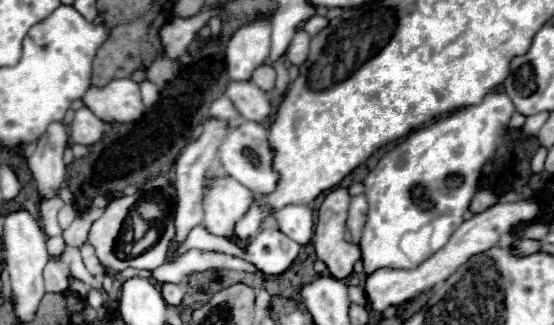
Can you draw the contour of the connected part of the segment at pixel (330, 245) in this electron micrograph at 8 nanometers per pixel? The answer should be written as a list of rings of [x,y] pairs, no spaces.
[[[346,188],[330,190],[326,194],[320,210],[318,210],[318,224],[316,224],[316,232],[314,232],[314,250],[316,250],[316,256],[320,260],[324,260],[328,270],[332,272],[332,276],[338,276],[340,280],[348,278],[352,274],[354,262],[360,260],[360,248],[356,244],[350,244],[350,242],[344,240],[348,204],[350,204],[350,196],[348,196]]]

